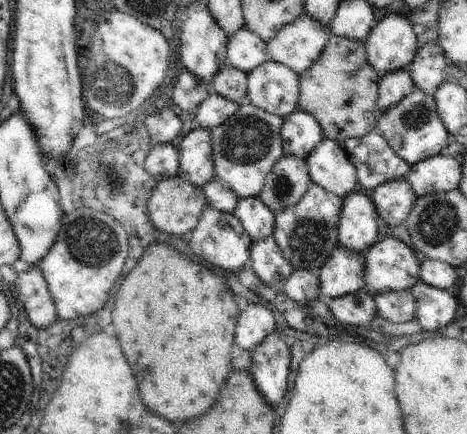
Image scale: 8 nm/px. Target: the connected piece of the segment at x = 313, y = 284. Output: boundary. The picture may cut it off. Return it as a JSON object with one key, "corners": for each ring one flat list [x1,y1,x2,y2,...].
{"corners":[[295,269,281,290,289,299,299,301,299,303,315,301,317,298,322,298,319,276,309,269]]}

